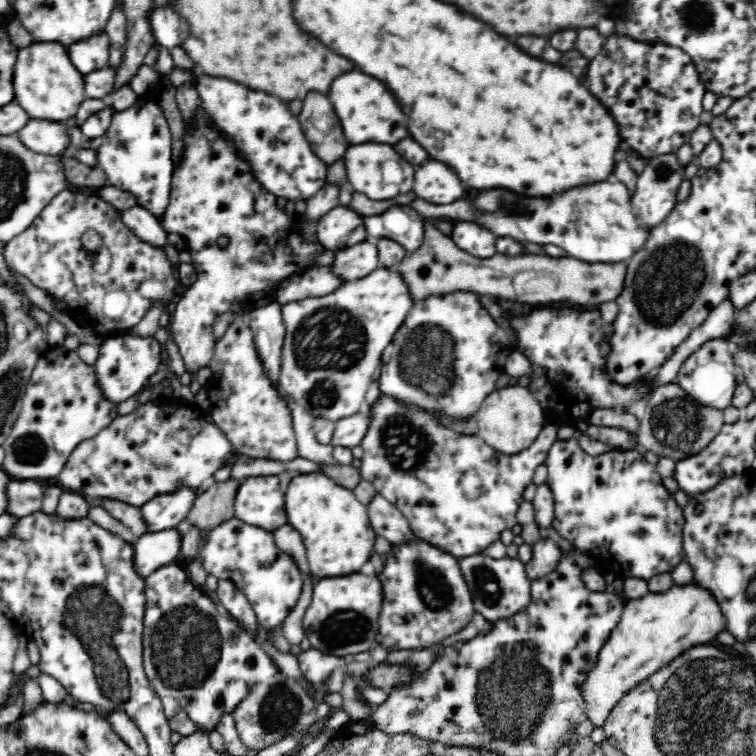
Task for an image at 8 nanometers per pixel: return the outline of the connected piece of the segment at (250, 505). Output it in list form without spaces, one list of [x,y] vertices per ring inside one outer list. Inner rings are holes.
[[[286,471],[243,479],[234,501],[235,517],[270,531],[288,524],[285,494],[297,475]]]

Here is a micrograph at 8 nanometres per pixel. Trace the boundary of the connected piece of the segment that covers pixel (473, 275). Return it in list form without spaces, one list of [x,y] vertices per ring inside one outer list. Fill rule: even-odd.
[[[424,218],[424,240],[416,252],[407,254],[402,262],[392,268],[404,277],[414,300],[428,298],[432,294],[448,292],[477,292],[490,294],[495,300],[506,298],[528,304],[549,304],[567,302],[599,306],[603,302],[616,300],[624,290],[627,263],[590,263],[570,256],[550,258],[550,256],[504,256],[495,254],[492,258],[478,258],[458,248],[458,245],[438,229],[434,220]]]

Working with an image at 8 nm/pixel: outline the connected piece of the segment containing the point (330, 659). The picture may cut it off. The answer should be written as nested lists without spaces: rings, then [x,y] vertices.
[[[313,648],[297,655],[300,670],[312,687],[320,686],[328,680],[332,670],[342,665],[342,658],[322,653]]]

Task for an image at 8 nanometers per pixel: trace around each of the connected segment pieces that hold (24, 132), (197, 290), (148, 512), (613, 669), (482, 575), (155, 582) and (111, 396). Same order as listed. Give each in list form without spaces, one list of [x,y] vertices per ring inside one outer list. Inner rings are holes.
[[[32,118],[16,135],[33,152],[61,157],[71,145],[69,130],[60,122]]]
[[[198,106],[191,122],[182,118],[184,133],[184,150],[182,158],[173,164],[170,202],[161,225],[167,233],[174,232],[186,240],[186,250],[192,257],[192,265],[198,279],[195,284],[182,294],[181,301],[176,304],[173,316],[170,316],[173,339],[178,345],[188,373],[196,373],[200,368],[210,365],[216,339],[212,337],[212,324],[216,316],[230,310],[234,302],[247,303],[258,292],[277,287],[293,274],[303,273],[316,266],[316,257],[325,254],[327,248],[317,240],[309,241],[298,232],[297,218],[289,215],[285,208],[277,206],[278,196],[258,186],[258,180],[252,174],[250,164],[222,140],[215,122]],[[226,236],[230,244],[226,249],[216,245],[216,238]]]
[[[182,487],[179,491],[155,496],[139,506],[138,511],[142,515],[142,521],[146,523],[148,533],[178,526],[178,522],[187,516],[193,507],[195,496],[195,490]]]
[[[692,582],[674,585],[665,593],[648,593],[625,603],[620,623],[598,654],[594,668],[582,684],[584,720],[602,727],[615,704],[626,694],[642,687],[655,672],[698,645],[714,642],[718,632],[726,630],[724,616],[710,591]]]
[[[478,553],[459,558],[459,565],[464,581],[470,589],[475,612],[486,621],[496,624],[496,621],[514,618],[530,604],[532,580],[525,571],[525,564],[517,555],[496,560]]]
[[[183,562],[172,563],[152,572],[148,578],[145,578],[145,593],[147,598],[143,628],[143,666],[145,668],[145,673],[150,676],[152,684],[157,686],[156,691],[160,696],[168,695],[177,700],[180,708],[186,711],[188,718],[196,723],[196,727],[198,727],[196,731],[210,734],[215,730],[222,716],[226,713],[231,713],[240,703],[244,702],[244,700],[250,696],[250,692],[253,692],[256,685],[276,678],[276,675],[282,673],[281,669],[266,653],[266,650],[263,650],[259,642],[256,642],[249,634],[243,632],[232,619],[220,616],[218,608],[216,608],[214,602],[210,600],[210,597],[205,594],[204,589],[199,588],[196,584],[189,581],[189,575],[187,574]]]
[[[130,332],[108,335],[98,344],[95,375],[103,395],[112,402],[124,402],[143,390],[149,378],[162,368],[162,344],[154,336],[138,336]]]

